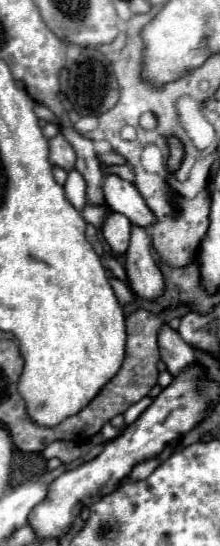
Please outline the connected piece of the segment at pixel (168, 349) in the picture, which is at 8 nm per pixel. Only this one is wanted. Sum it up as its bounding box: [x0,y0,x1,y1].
[158,325,196,377]

